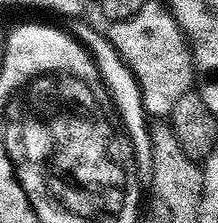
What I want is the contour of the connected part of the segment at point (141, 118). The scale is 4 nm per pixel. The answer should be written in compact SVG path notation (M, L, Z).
M80 25L74 29L76 39L83 47L89 50L94 63L99 71L100 78L106 86L111 96L112 103L128 132L128 137L132 141L132 149L135 151L136 177L142 187L148 187L154 179L154 151L152 149L152 139L148 131L148 116L144 110L144 100L141 97L141 89L138 87L137 80L130 72L129 67L125 64L121 56L118 55L117 49L113 47L107 36L100 30L91 29L88 25Z

